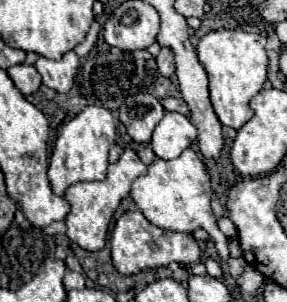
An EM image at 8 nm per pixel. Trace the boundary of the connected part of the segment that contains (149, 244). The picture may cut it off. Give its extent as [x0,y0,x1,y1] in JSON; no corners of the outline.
[111,211,201,275]

